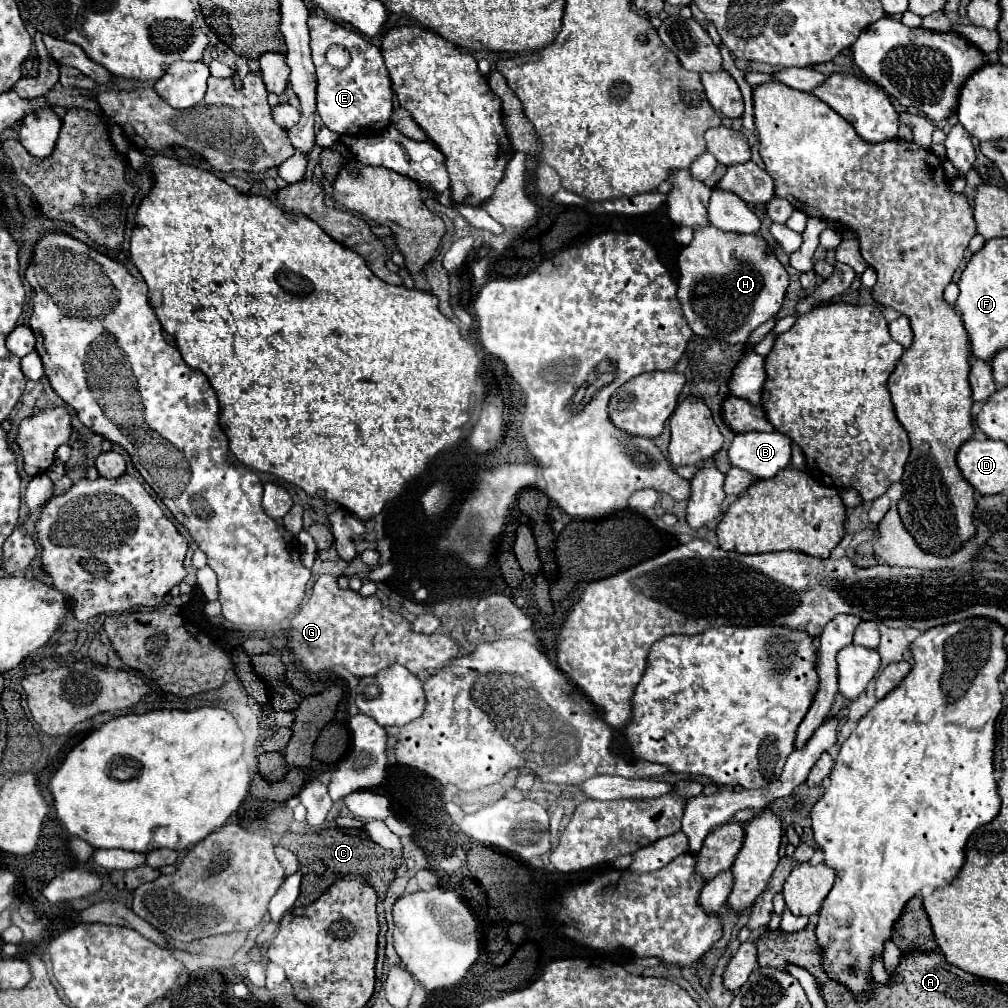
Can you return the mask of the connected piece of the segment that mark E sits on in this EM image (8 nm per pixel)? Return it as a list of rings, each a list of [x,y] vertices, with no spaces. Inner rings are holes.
[[[310,16],[308,28],[310,28],[312,60],[318,76],[316,110],[322,122],[336,134],[352,134],[352,136],[376,130],[376,126],[386,128],[390,124],[392,114],[392,82],[380,50],[374,44],[366,42],[360,34],[332,22],[326,16]],[[332,44],[340,44],[346,50],[350,50],[352,60],[344,70],[336,70],[326,62],[324,54]]]

